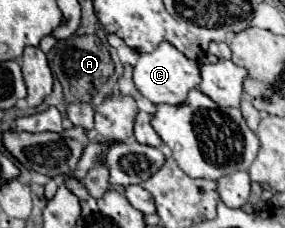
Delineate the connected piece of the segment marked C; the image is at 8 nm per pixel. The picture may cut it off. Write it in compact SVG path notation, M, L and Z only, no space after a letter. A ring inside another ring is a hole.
M160 43L152 53L140 55L138 63L134 65L134 85L140 91L142 97L152 101L154 105L166 103L166 105L180 105L184 103L184 97L190 89L198 87L200 83L200 69L196 61L184 57L174 45Z

